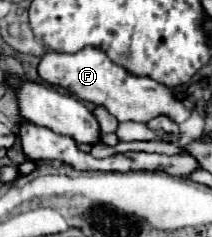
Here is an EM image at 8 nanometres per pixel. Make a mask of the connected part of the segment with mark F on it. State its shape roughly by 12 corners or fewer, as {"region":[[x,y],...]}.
{"region":[[47,50],[39,76],[119,122],[189,110],[169,88],[133,76],[103,50]]}

